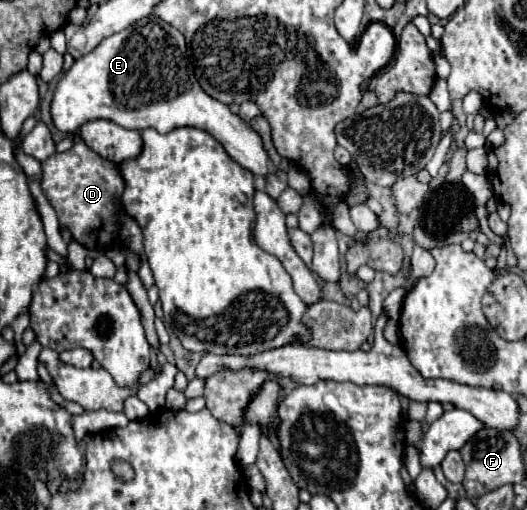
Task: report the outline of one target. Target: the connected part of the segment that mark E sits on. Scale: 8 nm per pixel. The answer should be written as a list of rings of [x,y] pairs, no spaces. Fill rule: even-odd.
[[[149,17],[103,39],[91,53],[73,63],[55,89],[51,117],[55,127],[67,133],[91,119],[109,119],[125,129],[137,131],[153,127],[159,133],[169,133],[185,125],[197,127],[211,133],[241,167],[259,177],[269,175],[269,155],[259,133],[239,115],[231,113],[229,105],[201,89],[183,35],[167,23],[163,29]]]

